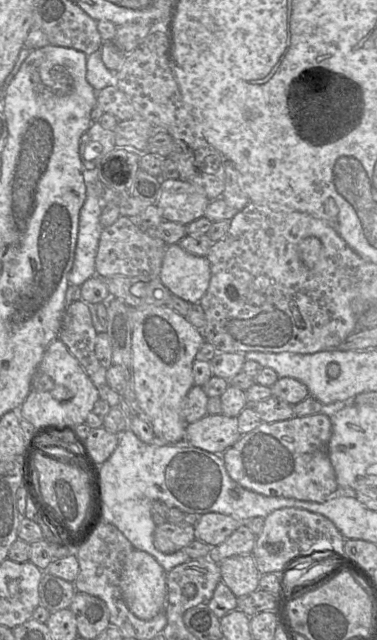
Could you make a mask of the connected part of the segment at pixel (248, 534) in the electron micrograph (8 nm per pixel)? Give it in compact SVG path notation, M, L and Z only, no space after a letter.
M246 523L241 525L222 543L212 547L208 558L219 564L223 559L240 554L252 554L257 536Z

